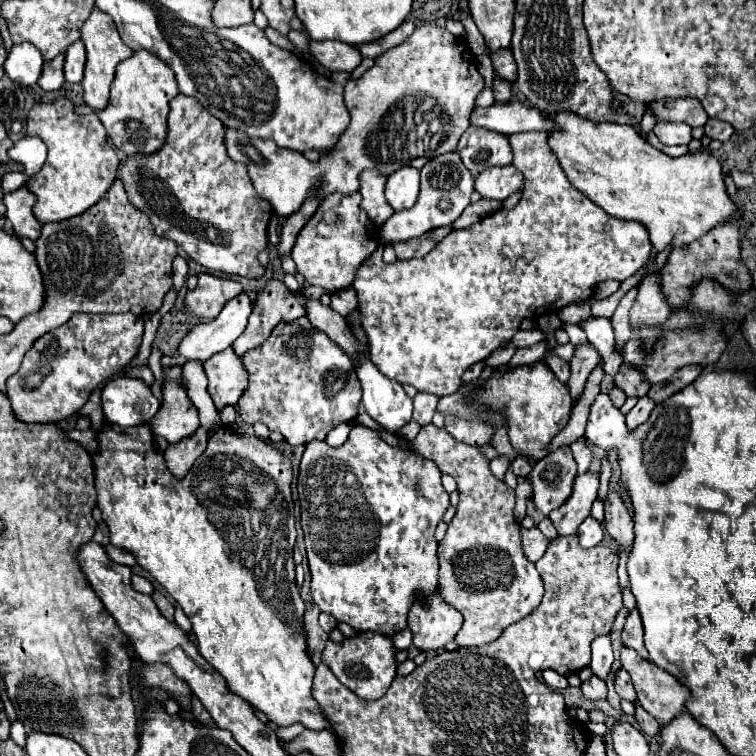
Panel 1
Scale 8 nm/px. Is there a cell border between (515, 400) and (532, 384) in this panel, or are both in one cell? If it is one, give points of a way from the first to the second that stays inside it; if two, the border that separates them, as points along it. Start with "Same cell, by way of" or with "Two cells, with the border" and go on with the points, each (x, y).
Same cell, by way of (528, 398)

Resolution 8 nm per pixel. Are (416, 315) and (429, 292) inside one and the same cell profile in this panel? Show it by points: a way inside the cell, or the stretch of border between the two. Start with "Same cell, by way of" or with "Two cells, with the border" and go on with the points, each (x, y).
Same cell, by way of (418, 301)

